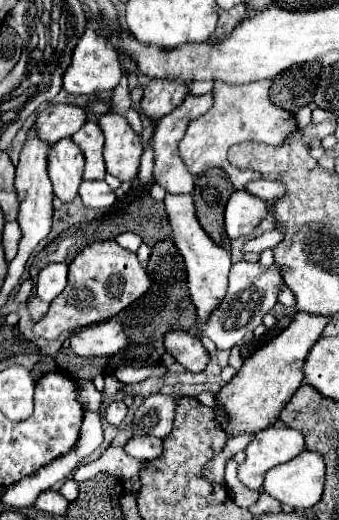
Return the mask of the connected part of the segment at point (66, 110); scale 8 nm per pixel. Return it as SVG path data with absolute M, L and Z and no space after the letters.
M47 104L37 114L39 138L55 144L61 138L69 138L87 122L87 112L81 106L73 104Z

